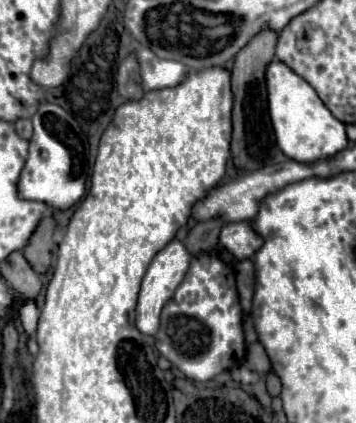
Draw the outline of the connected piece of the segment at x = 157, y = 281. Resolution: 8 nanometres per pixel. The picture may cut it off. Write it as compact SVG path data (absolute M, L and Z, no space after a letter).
M177 239L171 241L165 249L161 249L161 251L153 257L153 261L151 261L151 265L149 265L149 269L147 269L147 273L145 273L145 277L143 277L141 291L139 291L139 299L137 299L137 309L135 309L135 313L137 313L137 317L135 317L135 327L137 327L143 335L155 335L155 333L157 333L157 329L159 329L159 313L161 313L163 305L173 297L173 293L175 293L175 289L179 287L179 283L183 281L183 275L185 275L187 269L189 269L189 261L191 261L189 251L187 251L185 245L183 245L181 241L177 241Z

